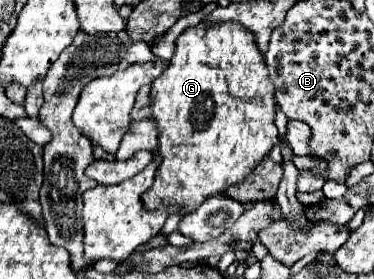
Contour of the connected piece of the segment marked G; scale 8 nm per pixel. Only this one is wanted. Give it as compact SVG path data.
M220 23L220 25L212 25L212 27L188 27L178 39L176 39L176 51L172 55L172 59L166 63L164 73L152 81L152 91L150 91L150 119L156 121L158 127L158 153L160 153L160 163L156 169L156 177L152 187L142 195L142 205L148 211L160 209L160 205L166 207L176 207L182 215L188 215L192 211L196 211L202 201L206 197L214 197L214 195L222 195L228 187L238 185L240 181L244 181L248 175L252 175L252 169L256 169L256 165L264 159L264 155L268 155L272 151L274 145L280 143L276 125L274 125L274 107L276 107L276 99L274 99L274 85L268 77L268 69L264 65L264 57L262 53L256 49L256 41L252 37L252 33L248 33L248 29L244 29L242 25L236 23Z

